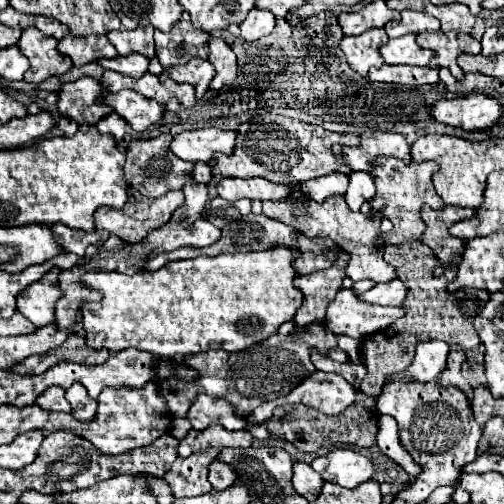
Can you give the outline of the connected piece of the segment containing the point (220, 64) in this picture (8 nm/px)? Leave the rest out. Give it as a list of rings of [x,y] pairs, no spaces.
[[[212,37],[208,47],[210,47],[208,61],[216,67],[216,75],[210,83],[210,89],[222,89],[224,85],[230,85],[236,79],[236,73],[238,73],[236,55],[222,37]]]

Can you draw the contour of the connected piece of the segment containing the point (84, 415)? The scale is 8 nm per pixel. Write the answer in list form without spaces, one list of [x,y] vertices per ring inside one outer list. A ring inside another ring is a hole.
[[[74,383],[74,405],[72,407],[74,407],[74,417],[78,421],[90,421],[96,415],[98,403],[88,397],[88,393],[82,385]]]

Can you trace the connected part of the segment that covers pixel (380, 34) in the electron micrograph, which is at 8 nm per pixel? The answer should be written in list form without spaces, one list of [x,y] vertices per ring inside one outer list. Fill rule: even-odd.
[[[370,29],[358,37],[344,37],[340,47],[350,63],[350,67],[360,73],[368,75],[372,67],[382,67],[382,55],[380,55],[380,45],[388,41],[388,35],[384,29]]]

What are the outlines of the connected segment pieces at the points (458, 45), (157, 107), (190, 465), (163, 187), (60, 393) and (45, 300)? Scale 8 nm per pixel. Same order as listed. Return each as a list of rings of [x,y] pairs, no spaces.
[[[418,33],[418,45],[436,51],[434,59],[430,61],[432,67],[448,67],[456,79],[464,77],[464,71],[458,67],[456,59],[462,53],[480,53],[480,41],[466,33]]]
[[[136,91],[108,93],[104,97],[104,103],[110,105],[120,117],[124,117],[134,131],[148,129],[152,123],[156,123],[164,115],[164,109],[160,103],[156,103],[154,99],[142,97]]]
[[[208,449],[192,453],[190,457],[178,457],[170,471],[164,475],[176,497],[204,495],[212,487],[208,483],[208,465],[216,459],[220,449]]]
[[[162,133],[154,139],[132,139],[126,149],[126,181],[144,197],[162,197],[168,191],[178,191],[192,177],[192,163],[182,161],[170,153],[170,133]]]
[[[54,385],[50,389],[46,389],[38,399],[36,403],[42,407],[42,409],[50,409],[50,411],[64,411],[64,413],[70,413],[70,403],[66,401],[64,397],[66,389]]]
[[[42,277],[34,285],[28,285],[18,295],[18,311],[28,317],[36,327],[54,323],[54,305],[62,297],[58,283],[50,283]]]

